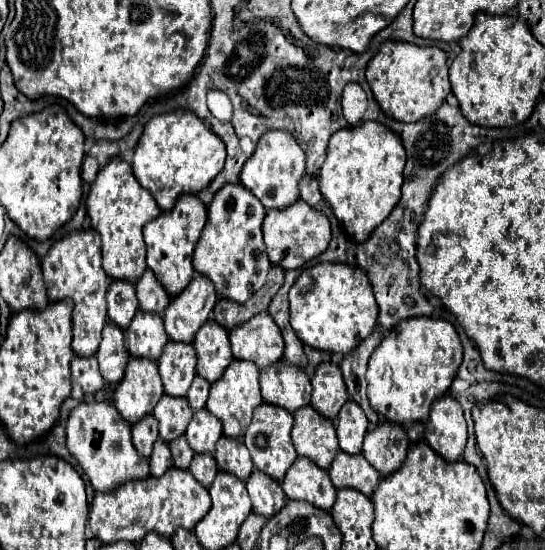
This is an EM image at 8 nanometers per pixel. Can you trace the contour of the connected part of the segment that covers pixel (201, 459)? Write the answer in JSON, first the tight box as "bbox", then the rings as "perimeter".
{"bbox":[188,453,218,489],"perimeter":[[[196,453],[188,471],[208,489],[214,481],[216,473],[218,473],[218,465],[216,465],[216,459],[210,453]]]}

